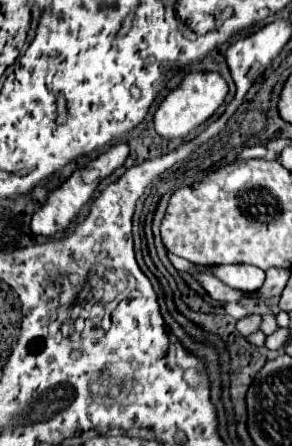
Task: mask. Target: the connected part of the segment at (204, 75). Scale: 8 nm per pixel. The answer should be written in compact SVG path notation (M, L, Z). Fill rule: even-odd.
M191 72L183 78L177 90L173 90L157 108L155 112L155 130L161 138L165 140L175 140L175 138L185 138L189 132L205 124L217 108L225 102L229 94L227 82L221 78L217 72Z

